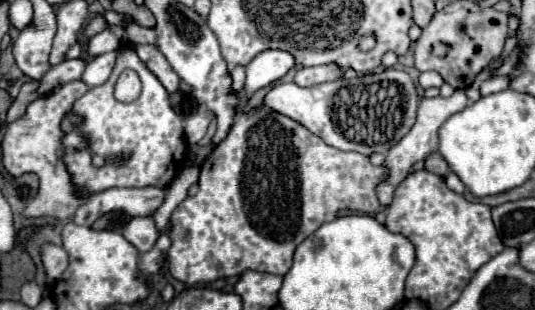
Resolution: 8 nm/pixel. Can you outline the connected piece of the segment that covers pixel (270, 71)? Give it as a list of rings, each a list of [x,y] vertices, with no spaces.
[[[267,49],[265,53],[259,53],[247,65],[245,87],[237,95],[239,103],[245,105],[257,89],[279,81],[293,65],[295,65],[295,61],[293,61],[291,53],[285,53],[285,51],[279,51],[279,49]]]

